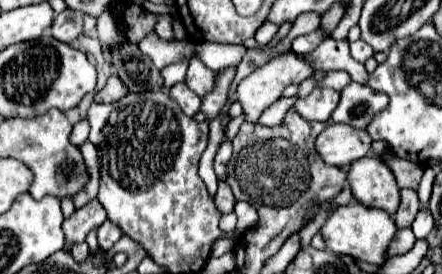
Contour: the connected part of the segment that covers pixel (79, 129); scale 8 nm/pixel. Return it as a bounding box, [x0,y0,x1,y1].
[71,119,89,147]

